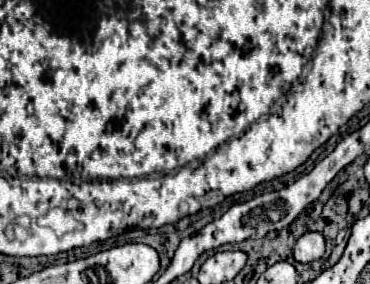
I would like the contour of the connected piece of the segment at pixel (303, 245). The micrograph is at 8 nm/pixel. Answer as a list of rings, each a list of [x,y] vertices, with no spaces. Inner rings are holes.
[[[318,231],[304,233],[294,245],[294,259],[298,263],[312,263],[324,255],[324,237]]]

